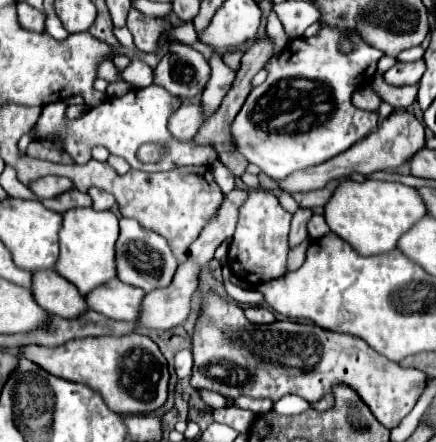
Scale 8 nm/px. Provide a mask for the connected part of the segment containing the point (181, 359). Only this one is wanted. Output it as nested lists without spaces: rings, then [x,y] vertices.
[[[188,349],[180,351],[180,353],[176,355],[176,359],[174,359],[176,375],[178,375],[180,379],[190,377],[190,373],[192,373],[192,365],[194,365],[194,359],[192,359],[192,351],[188,351]]]

